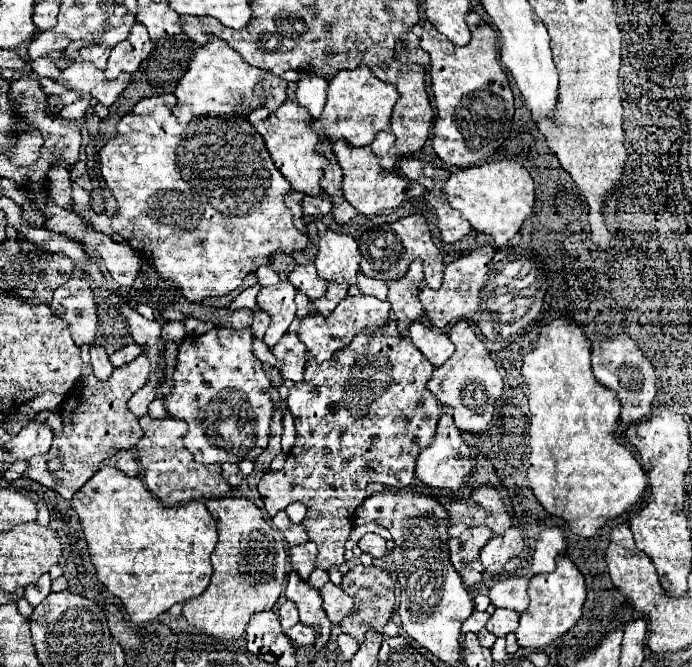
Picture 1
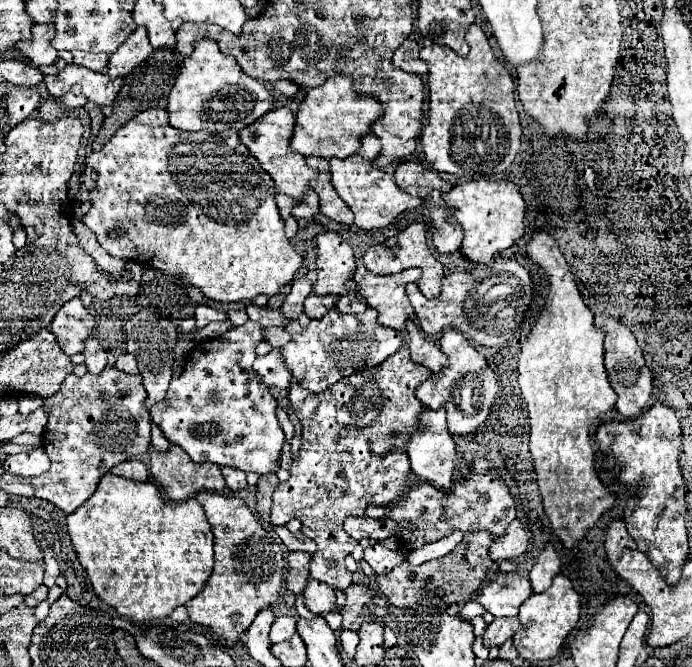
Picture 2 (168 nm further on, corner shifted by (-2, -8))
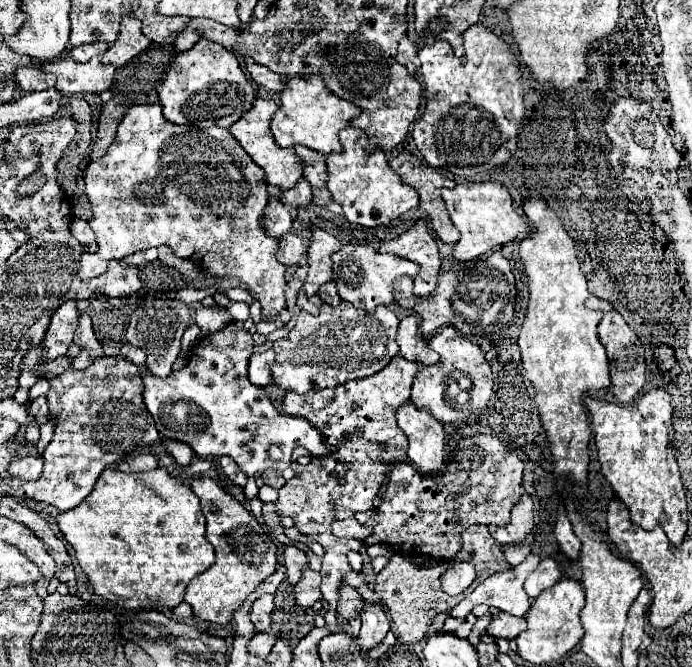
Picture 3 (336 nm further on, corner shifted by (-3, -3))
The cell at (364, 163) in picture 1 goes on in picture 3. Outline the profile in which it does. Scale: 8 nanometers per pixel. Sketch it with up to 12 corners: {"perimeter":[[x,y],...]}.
{"perimeter":[[355,127],[327,155],[327,189],[347,221],[387,225],[419,205]]}

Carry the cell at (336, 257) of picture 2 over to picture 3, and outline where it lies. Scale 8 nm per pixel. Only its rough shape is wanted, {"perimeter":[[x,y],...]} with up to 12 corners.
{"perimeter":[[313,229],[307,249],[305,295],[331,281],[331,253],[341,243]]}

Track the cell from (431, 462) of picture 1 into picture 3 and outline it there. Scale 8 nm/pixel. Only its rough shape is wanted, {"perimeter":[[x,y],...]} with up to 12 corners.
{"perimeter":[[407,401],[397,425],[409,461],[425,473],[443,467],[445,433]]}

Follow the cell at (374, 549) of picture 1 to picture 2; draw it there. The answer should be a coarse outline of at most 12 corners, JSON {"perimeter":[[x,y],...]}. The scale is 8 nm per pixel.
{"perimeter":[[382,544],[368,546],[364,560],[376,574],[390,572],[406,558]]}

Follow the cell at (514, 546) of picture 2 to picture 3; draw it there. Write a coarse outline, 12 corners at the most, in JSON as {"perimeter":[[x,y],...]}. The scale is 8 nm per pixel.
{"perimeter":[[521,495],[505,527],[491,527],[501,545],[517,545],[533,529],[533,499]]}

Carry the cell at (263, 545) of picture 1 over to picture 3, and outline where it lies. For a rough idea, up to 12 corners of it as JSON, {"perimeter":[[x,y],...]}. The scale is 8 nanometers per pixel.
{"perimeter":[[215,479],[191,489],[217,559],[185,601],[225,625],[275,571],[273,535]]}

